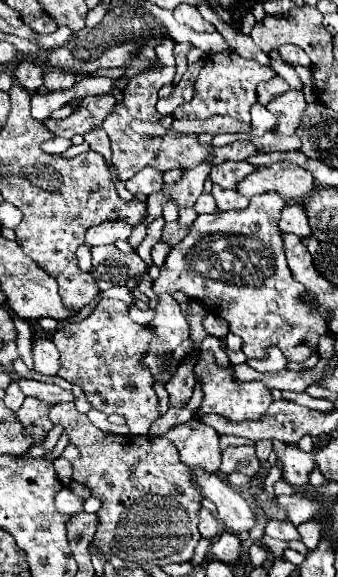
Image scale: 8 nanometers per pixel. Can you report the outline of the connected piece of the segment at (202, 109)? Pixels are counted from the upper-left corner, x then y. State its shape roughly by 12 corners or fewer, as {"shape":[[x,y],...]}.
{"shape":[[214,53],[174,119],[230,115],[250,123],[272,67]]}

